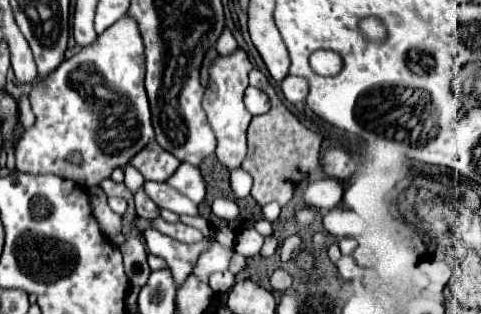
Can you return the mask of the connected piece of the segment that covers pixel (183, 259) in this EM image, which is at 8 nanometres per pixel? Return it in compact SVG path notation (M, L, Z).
M146 228L142 234L144 234L144 240L148 244L150 254L156 254L168 262L178 286L182 286L186 276L192 272L202 250L206 250L208 244L212 244L212 240L214 240L214 238L208 238L200 244L180 244L178 240L166 236L154 228Z

